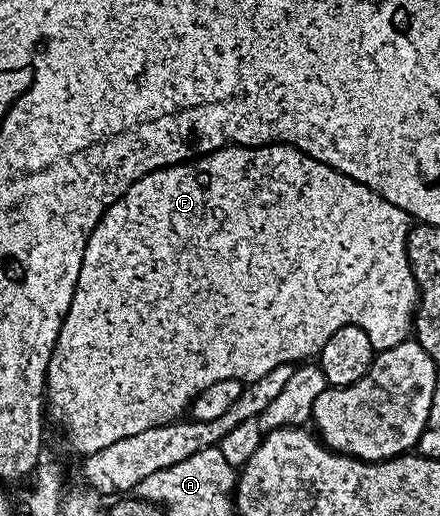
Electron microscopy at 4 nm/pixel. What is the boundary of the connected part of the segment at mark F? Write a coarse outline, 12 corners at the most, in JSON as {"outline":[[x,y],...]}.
{"outline":[[284,143],[143,175],[45,376],[80,455],[403,343],[411,218]]}

